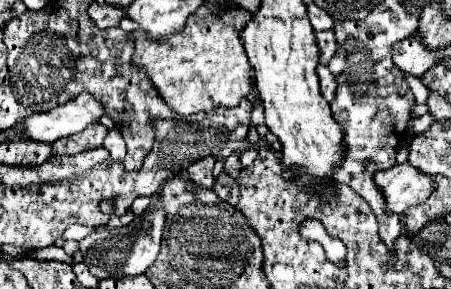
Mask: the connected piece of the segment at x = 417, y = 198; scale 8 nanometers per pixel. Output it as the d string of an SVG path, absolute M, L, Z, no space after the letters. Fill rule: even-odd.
M408 163L376 171L374 183L384 195L386 209L396 215L404 215L408 207L424 203L432 193L432 177Z

